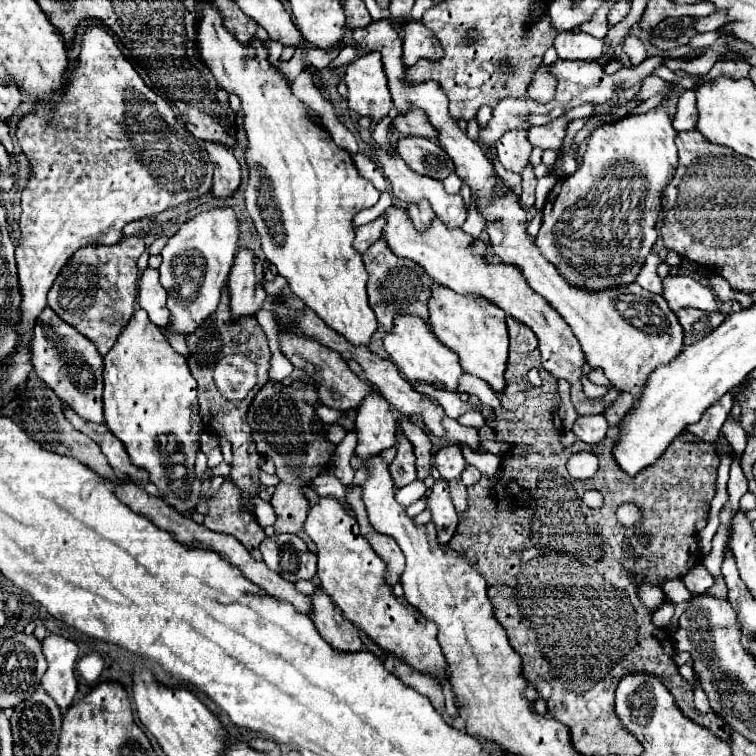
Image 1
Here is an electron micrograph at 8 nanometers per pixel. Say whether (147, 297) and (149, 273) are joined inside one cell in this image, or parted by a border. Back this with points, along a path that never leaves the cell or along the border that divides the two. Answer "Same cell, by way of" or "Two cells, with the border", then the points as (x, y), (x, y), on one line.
Same cell, by way of (150, 285)

